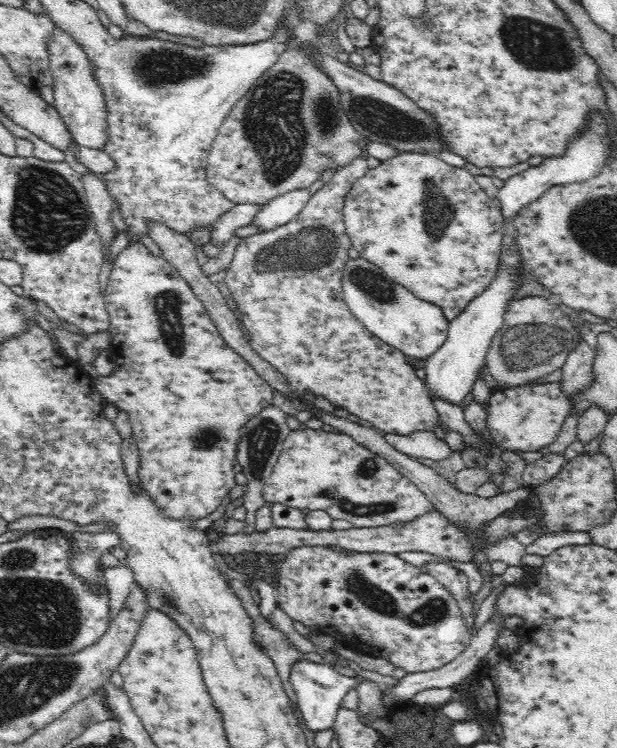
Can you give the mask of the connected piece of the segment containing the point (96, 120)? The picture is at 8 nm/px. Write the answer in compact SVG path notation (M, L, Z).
M56 27L53 35L48 39L49 67L53 76L53 107L58 111L75 142L103 151L103 146L109 141L107 129L110 118L107 118L103 90L93 77L93 66L89 64L85 52L71 34L66 34Z

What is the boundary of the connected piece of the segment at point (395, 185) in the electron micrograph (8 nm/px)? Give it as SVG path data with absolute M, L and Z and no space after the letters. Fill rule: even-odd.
M397 152L357 179L341 208L350 247L419 299L438 305L448 321L456 318L494 275L501 276L496 270L503 240L500 206L474 180L468 169L448 165L436 155Z

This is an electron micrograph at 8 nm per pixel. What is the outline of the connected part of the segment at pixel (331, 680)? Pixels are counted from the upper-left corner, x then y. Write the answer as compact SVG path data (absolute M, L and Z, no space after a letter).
M300 660L295 663L290 670L290 680L292 680L292 688L296 694L302 720L306 728L312 732L332 728L337 708L341 705L346 690L351 689L354 684L350 676L336 672L331 665L311 660Z

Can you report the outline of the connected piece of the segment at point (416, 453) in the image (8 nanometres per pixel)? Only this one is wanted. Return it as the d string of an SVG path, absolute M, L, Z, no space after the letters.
M420 431L407 435L386 433L384 437L396 450L414 458L422 457L441 461L449 458L454 452L454 448L451 450L432 431Z

